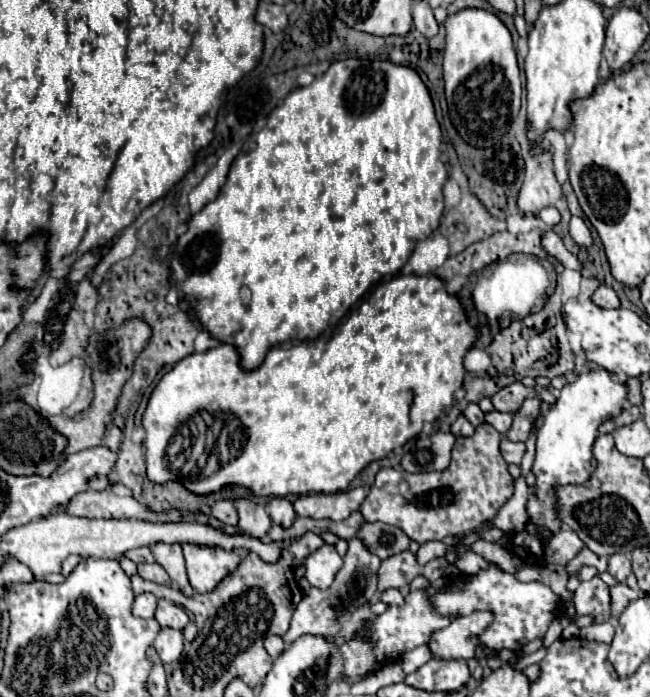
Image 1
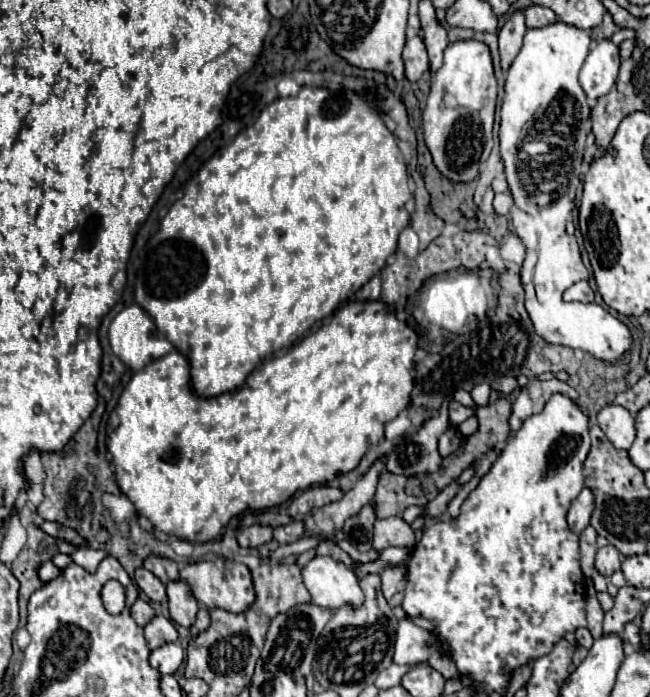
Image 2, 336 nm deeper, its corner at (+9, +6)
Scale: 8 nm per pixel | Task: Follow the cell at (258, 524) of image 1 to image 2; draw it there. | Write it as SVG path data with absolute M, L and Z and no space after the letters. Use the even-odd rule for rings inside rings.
M249 526L249 528L243 528L237 536L239 546L249 548L249 550L255 550L255 548L271 542L271 538L273 538L271 526Z

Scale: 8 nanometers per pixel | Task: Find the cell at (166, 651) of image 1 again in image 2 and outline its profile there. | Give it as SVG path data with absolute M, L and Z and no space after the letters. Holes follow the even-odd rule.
M173 642L173 644L163 644L157 650L153 650L149 656L149 664L157 668L161 674L175 674L183 658L185 658L183 648L177 642Z

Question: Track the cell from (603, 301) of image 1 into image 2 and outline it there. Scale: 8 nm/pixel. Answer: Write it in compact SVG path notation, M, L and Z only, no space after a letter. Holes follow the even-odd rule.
M581 280L563 292L563 300L565 302L593 302L593 290L585 280Z

